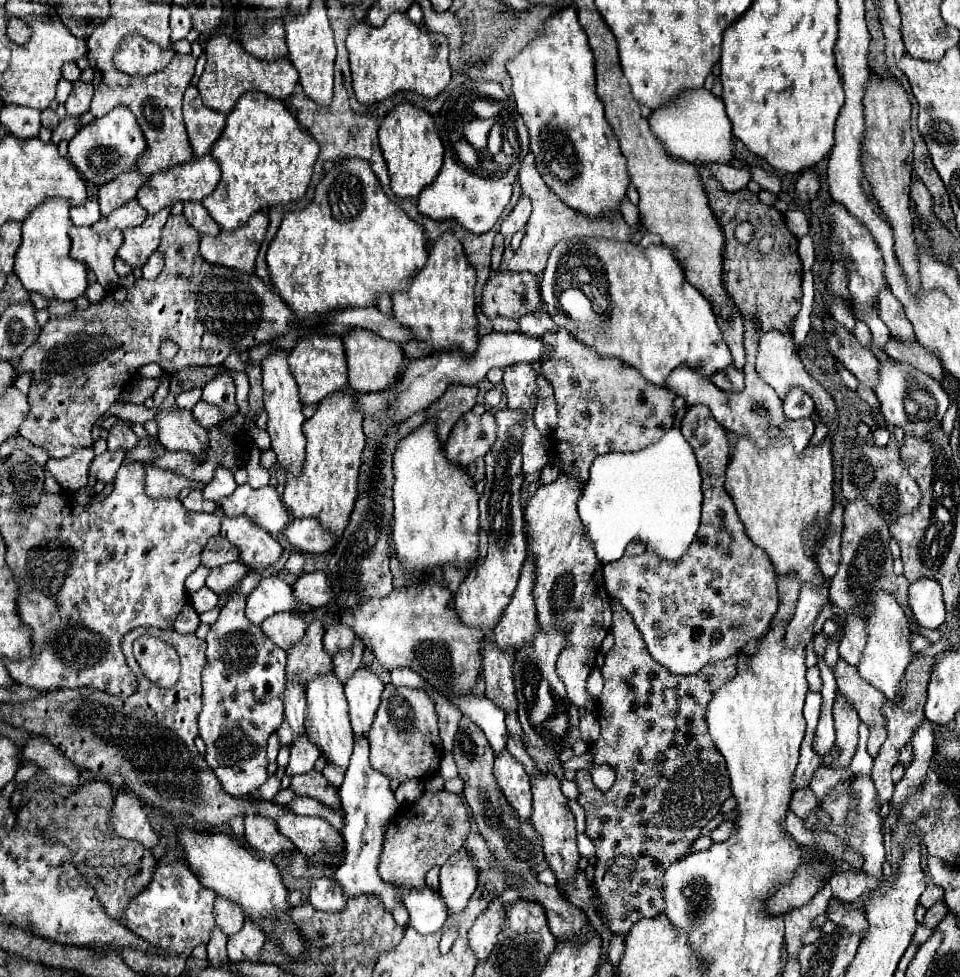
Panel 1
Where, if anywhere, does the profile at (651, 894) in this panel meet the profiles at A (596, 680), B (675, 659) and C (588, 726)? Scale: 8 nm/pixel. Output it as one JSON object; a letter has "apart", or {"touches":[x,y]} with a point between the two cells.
{"A":{"touches":[603,684]},"B":{"touches":[649,652]},"C":{"touches":[599,727]}}

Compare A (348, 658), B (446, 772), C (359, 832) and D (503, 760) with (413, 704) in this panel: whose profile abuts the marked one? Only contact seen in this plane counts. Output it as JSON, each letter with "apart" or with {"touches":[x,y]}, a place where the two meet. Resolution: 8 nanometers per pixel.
{"A":"apart","B":{"touches":[440,762]},"C":{"touches":[372,765]},"D":"apart"}

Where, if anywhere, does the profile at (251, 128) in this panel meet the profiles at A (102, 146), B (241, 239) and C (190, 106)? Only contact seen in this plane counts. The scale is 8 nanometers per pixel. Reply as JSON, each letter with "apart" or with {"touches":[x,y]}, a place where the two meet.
{"A":"apart","B":{"touches":[243,225]},"C":{"touches":[221,133]}}

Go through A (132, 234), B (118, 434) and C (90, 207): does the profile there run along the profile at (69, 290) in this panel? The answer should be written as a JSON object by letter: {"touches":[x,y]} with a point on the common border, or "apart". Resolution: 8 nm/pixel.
{"A":"apart","B":"apart","C":{"touches":[69,216]}}

